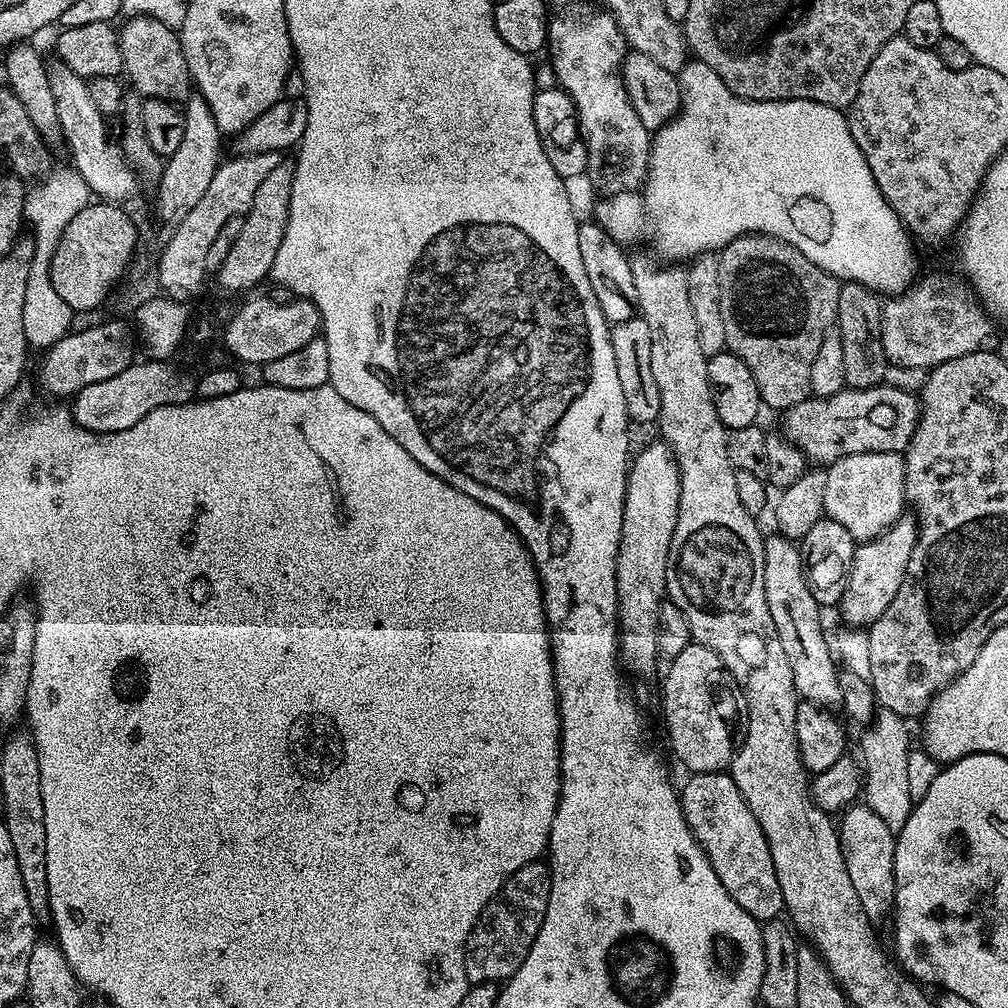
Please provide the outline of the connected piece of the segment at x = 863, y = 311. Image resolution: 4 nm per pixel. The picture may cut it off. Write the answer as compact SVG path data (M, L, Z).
M841 283L838 294L838 310L835 327L842 342L842 366L846 366L845 385L849 388L874 388L885 383L884 376L890 371L888 359L882 350L882 326L880 309L882 300L877 293L861 284Z

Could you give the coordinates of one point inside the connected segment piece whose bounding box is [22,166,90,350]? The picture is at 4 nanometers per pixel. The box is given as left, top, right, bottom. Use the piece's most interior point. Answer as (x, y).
(50, 204)

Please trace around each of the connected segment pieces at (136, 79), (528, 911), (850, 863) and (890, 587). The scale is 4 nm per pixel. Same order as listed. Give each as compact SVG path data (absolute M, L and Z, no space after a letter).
M133 16L126 20L124 28L119 31L120 49L122 50L124 72L129 76L131 84L145 99L171 100L182 102L190 94L192 83L185 62L185 54L181 48L180 37L175 29L158 22L153 16Z
M533 862L522 866L498 890L498 894L482 910L464 944L464 969L469 985L506 982L526 962L538 930L546 918L552 874L549 865Z
M849 807L839 817L840 848L842 849L842 858L846 862L846 874L850 874L850 882L854 882L854 894L858 894L862 910L866 910L869 920L879 922L887 912L889 915L893 911L896 899L896 871L894 870L896 836L870 807L856 807Z
M912 514L898 517L878 538L857 543L848 585L838 605L845 625L853 629L863 629L882 618L882 614L886 614L886 606L894 602L898 586L904 584L915 545L916 518Z

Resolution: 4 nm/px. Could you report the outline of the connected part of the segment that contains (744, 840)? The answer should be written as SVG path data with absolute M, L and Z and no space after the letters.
M697 772L687 777L684 788L679 789L680 805L688 823L688 829L704 849L718 882L726 886L726 894L761 922L775 920L785 911L782 886L778 886L778 874L770 858L768 840L758 826L758 818L746 806L746 798L734 786L731 775L723 772Z

